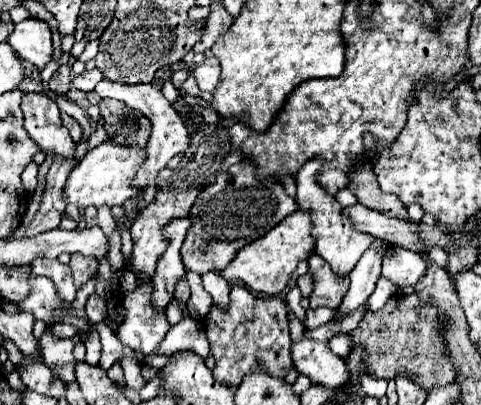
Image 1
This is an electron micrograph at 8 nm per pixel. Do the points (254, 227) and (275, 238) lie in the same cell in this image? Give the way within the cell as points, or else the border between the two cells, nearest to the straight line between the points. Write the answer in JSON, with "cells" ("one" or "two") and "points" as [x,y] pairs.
{"cells":"two","points":[[221,272],[231,264],[232,259],[235,259],[236,253],[241,248],[263,237],[271,228],[274,228],[280,221],[283,221],[298,209]]}

